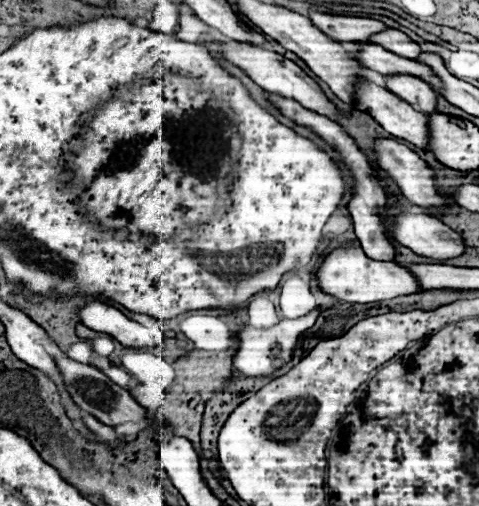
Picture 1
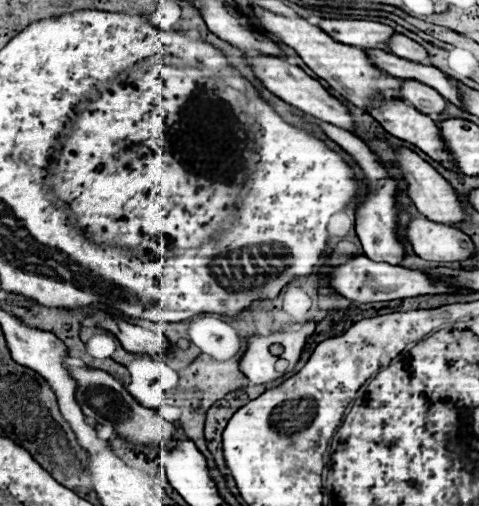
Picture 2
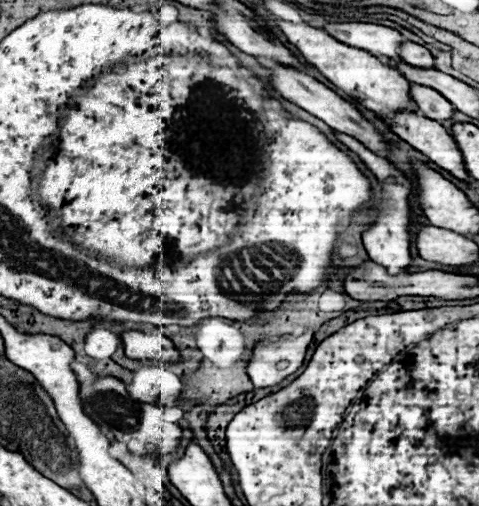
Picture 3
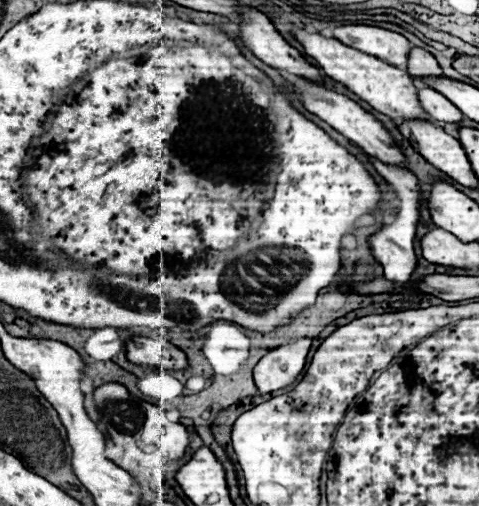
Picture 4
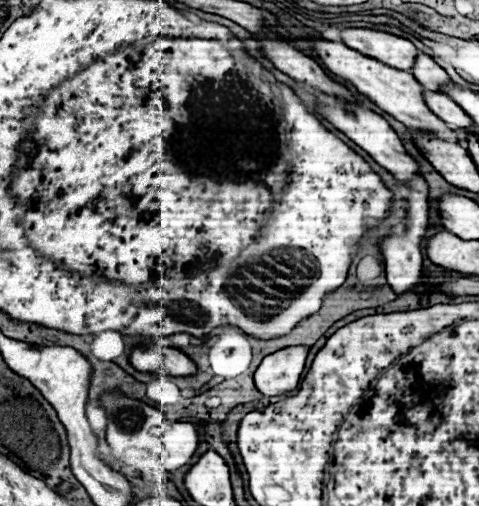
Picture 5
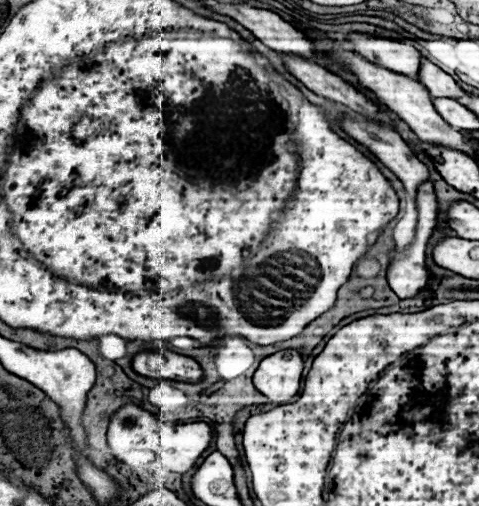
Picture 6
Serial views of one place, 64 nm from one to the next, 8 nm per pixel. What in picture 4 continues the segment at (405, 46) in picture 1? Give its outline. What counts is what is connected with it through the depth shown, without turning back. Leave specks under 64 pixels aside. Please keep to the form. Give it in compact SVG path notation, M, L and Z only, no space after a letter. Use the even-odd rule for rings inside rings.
M412 48L410 58L408 58L408 72L418 78L444 76L444 72L438 66L438 62L434 60L434 56L430 56L430 52L426 52L422 48Z

